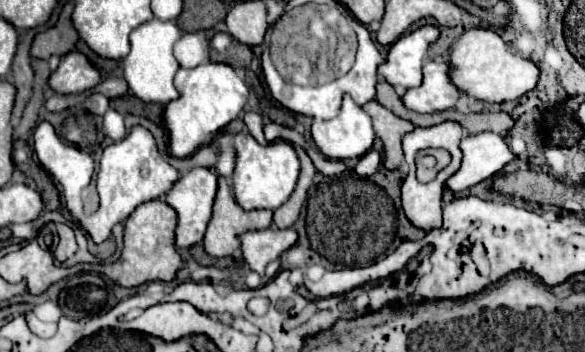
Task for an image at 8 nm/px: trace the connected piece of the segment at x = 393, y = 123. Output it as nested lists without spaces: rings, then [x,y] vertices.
[[[367,101],[363,105],[363,111],[371,115],[375,135],[383,143],[383,167],[385,169],[397,169],[399,163],[403,161],[401,139],[405,133],[413,131],[415,125],[411,121],[405,121],[405,119],[397,117],[395,113],[387,111],[377,101]]]

